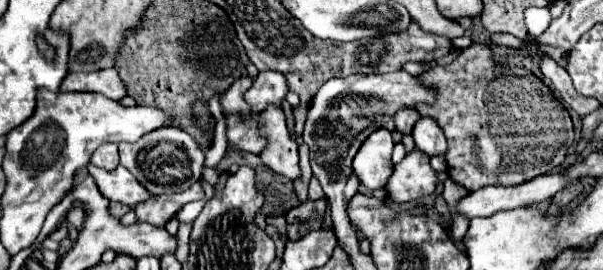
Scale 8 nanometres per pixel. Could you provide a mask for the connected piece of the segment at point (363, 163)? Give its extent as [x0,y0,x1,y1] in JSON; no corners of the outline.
[352,128,394,190]

